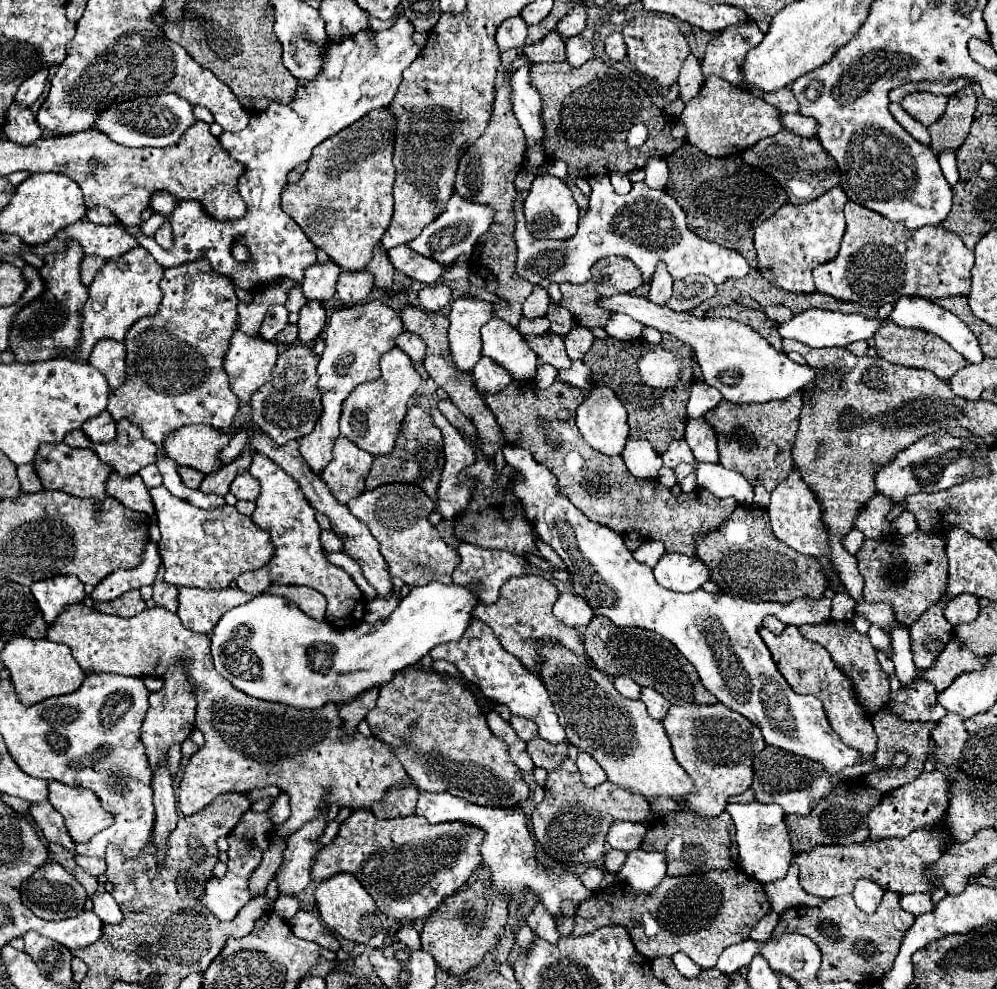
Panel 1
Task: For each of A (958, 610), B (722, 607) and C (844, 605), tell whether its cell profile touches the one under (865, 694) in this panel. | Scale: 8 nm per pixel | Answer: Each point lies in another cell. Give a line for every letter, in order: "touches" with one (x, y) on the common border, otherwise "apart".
A: apart
B: touches (815, 623)
C: touches (840, 620)

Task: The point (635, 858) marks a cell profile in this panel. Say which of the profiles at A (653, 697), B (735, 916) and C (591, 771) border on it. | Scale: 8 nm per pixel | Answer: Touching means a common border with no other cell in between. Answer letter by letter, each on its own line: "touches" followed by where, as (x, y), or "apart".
A: apart
B: touches (641, 892)
C: apart

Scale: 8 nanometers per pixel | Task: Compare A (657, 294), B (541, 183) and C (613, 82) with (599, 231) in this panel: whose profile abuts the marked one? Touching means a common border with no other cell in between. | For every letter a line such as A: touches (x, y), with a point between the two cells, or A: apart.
A: touches (666, 267)
B: touches (544, 238)
C: touches (597, 173)

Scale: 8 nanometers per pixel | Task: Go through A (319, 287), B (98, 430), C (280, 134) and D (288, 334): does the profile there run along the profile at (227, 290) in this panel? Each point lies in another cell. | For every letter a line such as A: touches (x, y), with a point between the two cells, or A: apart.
A: apart
B: touches (111, 415)
C: touches (210, 265)
D: apart

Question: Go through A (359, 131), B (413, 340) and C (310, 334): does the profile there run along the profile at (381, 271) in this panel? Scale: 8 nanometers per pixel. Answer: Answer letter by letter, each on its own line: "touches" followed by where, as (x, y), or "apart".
A: touches (372, 255)
B: apart
C: apart

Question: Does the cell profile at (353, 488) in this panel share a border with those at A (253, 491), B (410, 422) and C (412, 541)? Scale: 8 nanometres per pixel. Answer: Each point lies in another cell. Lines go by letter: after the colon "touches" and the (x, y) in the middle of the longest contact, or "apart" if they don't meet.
A: apart
B: touches (367, 472)
C: touches (355, 497)

